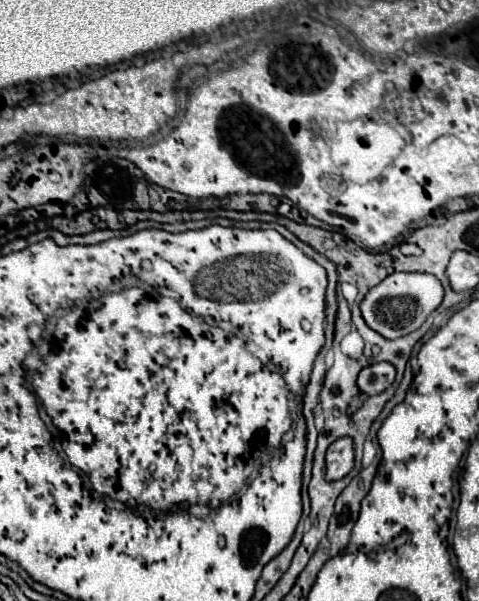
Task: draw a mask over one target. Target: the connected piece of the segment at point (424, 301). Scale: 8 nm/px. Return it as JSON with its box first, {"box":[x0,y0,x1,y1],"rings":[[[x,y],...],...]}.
{"box":[360,272,444,338],"rings":[[[394,272],[374,286],[360,304],[366,324],[384,338],[400,338],[418,330],[426,318],[442,304],[444,288],[434,274],[426,272]]]}

